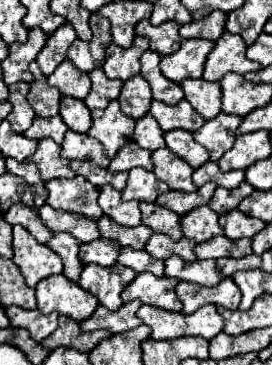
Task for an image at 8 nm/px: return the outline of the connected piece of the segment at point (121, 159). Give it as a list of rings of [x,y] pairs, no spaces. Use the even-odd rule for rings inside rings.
[[[131,141],[123,149],[119,149],[107,169],[115,173],[115,171],[129,171],[133,167],[143,167],[147,171],[153,171],[151,153],[147,149],[141,149],[135,141]]]

